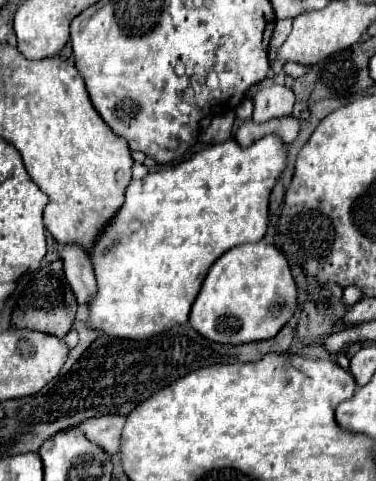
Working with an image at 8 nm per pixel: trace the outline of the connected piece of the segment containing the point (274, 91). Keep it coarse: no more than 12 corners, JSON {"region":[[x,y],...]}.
{"region":[[274,84],[254,96],[254,122],[292,114],[294,92]]}

